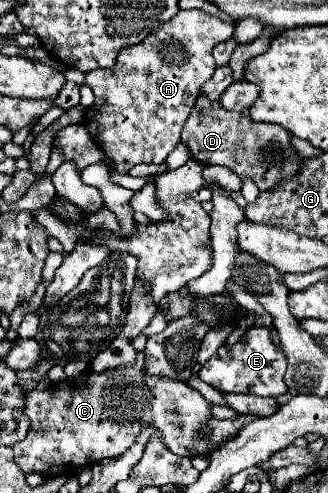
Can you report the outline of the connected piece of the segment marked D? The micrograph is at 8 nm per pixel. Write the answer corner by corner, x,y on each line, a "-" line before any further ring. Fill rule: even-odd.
199,96
189,120
185,122
181,142
189,148
193,160
209,166
221,164
231,168
241,180
251,178
261,192
275,188
283,180
293,180
303,168
303,158
291,144
291,136
277,124
253,122
249,116
225,112
219,102

